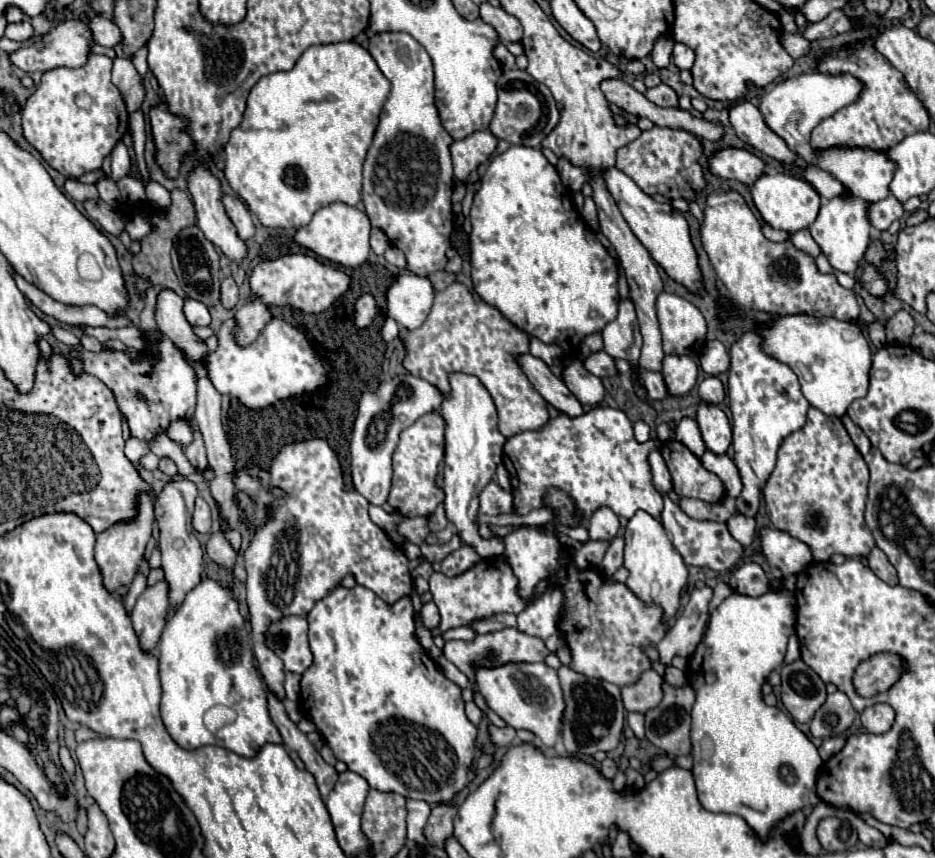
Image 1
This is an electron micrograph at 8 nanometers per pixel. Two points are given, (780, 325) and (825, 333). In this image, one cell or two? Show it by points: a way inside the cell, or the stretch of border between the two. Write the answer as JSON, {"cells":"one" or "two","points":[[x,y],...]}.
{"cells":"one","points":[[799,326]]}

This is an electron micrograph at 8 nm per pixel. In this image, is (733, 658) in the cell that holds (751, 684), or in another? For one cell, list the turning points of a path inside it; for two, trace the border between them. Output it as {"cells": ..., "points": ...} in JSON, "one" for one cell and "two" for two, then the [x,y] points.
{"cells":"one","points":[[741,672]]}

